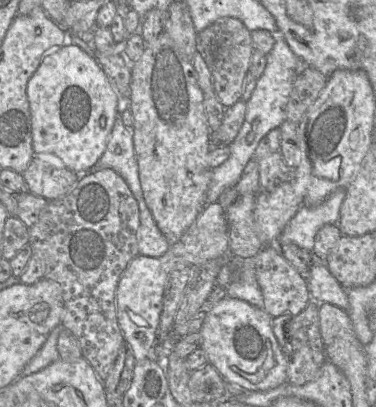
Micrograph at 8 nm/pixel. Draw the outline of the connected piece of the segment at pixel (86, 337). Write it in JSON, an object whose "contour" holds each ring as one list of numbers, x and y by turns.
{"contour":[[104,168,81,174,69,193,61,198,48,200,37,222,29,227,29,245,32,253,37,254,45,264,44,278,56,281,63,290,64,308,61,324,77,338,82,357,90,363,97,377,103,382,125,341,116,316,115,294,124,270,139,254,139,225,138,202,129,186,113,169]]}

